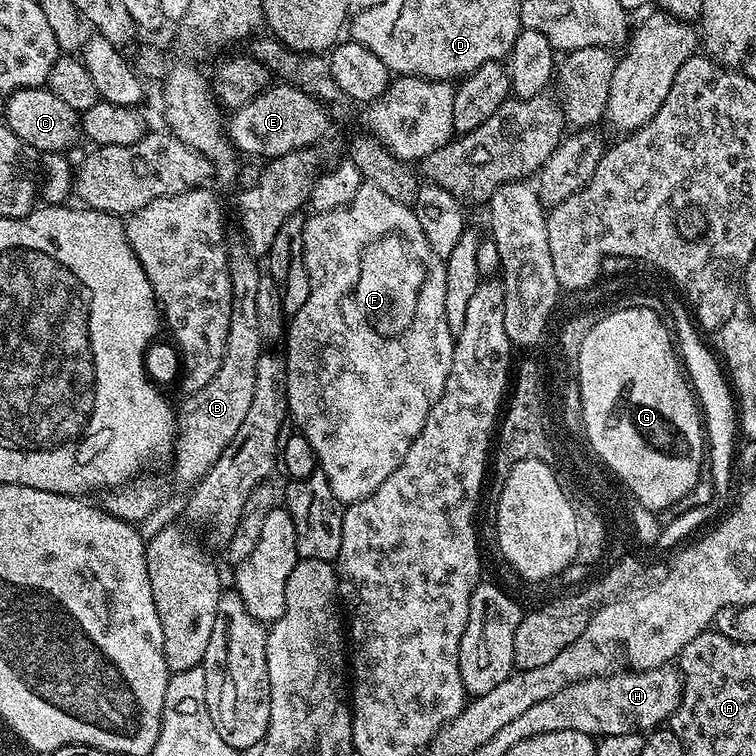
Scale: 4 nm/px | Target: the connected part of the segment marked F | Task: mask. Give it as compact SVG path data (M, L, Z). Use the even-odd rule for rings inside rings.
M367 182L361 183L358 194L354 194L354 198L348 205L350 205L350 210L339 208L329 212L312 212L304 221L302 246L304 247L304 267L309 276L308 297L298 311L291 313L290 323L286 328L288 356L286 355L284 360L286 386L288 387L288 410L291 419L293 421L296 419L295 427L308 439L310 446L314 446L319 471L326 474L326 478L330 482L330 490L334 490L340 503L345 506L374 494L374 490L378 490L378 486L382 486L382 482L386 482L386 478L390 478L390 474L394 474L394 470L398 470L402 458L406 458L406 450L410 450L414 438L418 438L418 434L428 417L428 411L432 409L436 399L444 392L446 378L450 374L450 366L452 365L452 346L454 343L454 334L446 322L444 276L442 274L436 276L430 272L424 272L420 268L418 280L394 278L396 272L392 270L390 264L404 264L404 252L398 250L398 254L386 254L386 252L390 252L388 248L396 248L396 246L388 246L388 238L392 232L390 228L418 226L415 211L409 205L394 202L389 196L382 194L382 190L378 190L378 186ZM376 198L380 198L378 206L380 206L382 214L376 214ZM384 270L392 270L392 272L388 272L388 276L392 276L392 278L378 280L378 274L386 274Z

